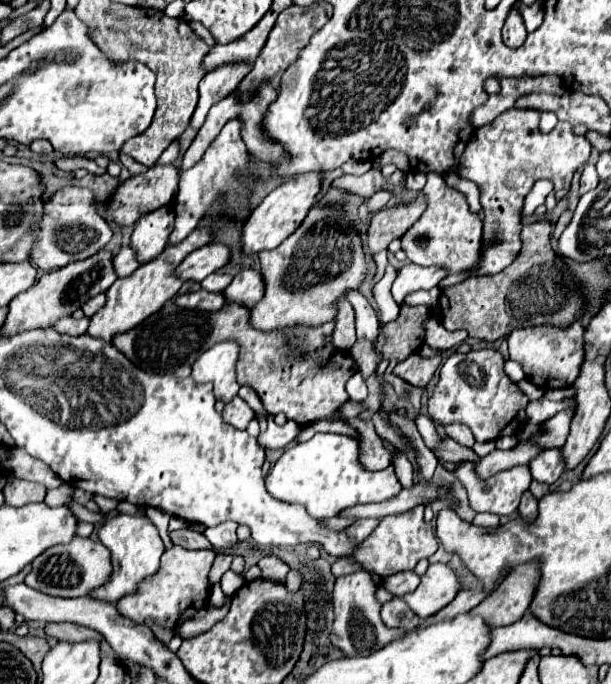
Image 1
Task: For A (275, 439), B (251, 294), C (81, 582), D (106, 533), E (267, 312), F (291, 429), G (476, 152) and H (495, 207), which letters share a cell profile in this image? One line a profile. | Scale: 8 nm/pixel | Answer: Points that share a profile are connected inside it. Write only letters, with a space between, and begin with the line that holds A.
A F
B
C
D
E
G H

